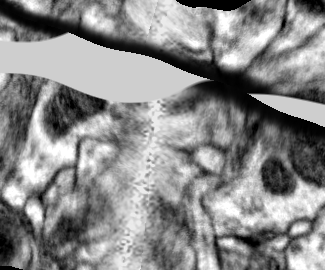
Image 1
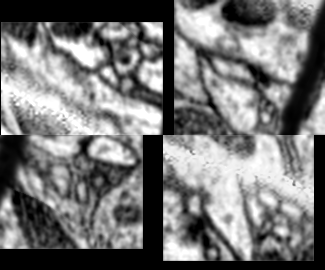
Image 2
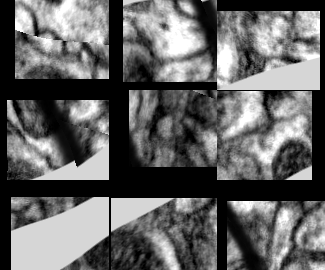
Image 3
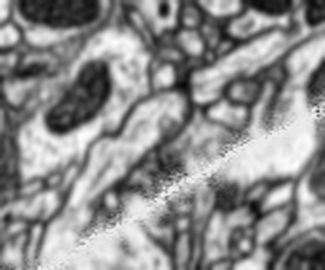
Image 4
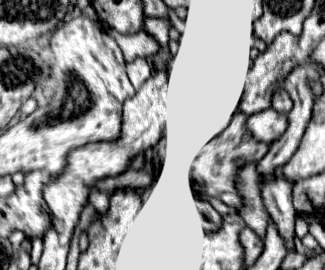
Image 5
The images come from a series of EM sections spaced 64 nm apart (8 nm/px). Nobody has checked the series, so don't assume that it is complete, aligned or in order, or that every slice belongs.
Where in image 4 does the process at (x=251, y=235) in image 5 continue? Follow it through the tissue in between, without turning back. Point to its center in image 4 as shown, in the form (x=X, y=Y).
(x=182, y=249)

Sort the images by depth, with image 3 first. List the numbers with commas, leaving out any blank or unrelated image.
3, 1, 2, 4, 5

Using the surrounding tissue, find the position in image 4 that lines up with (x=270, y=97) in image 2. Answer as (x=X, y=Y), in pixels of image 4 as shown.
(x=242, y=225)

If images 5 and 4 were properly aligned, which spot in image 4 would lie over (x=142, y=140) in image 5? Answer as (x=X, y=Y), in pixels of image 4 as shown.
(x=147, y=137)

